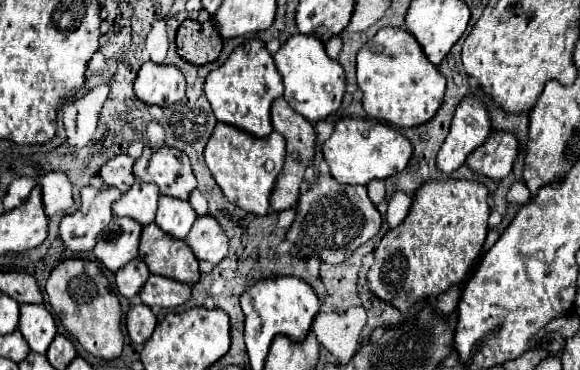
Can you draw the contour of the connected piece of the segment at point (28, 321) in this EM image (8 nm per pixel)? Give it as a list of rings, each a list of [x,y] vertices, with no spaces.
[[[42,304],[20,306],[18,330],[22,332],[28,346],[38,354],[46,354],[50,342],[56,336],[54,318]]]

